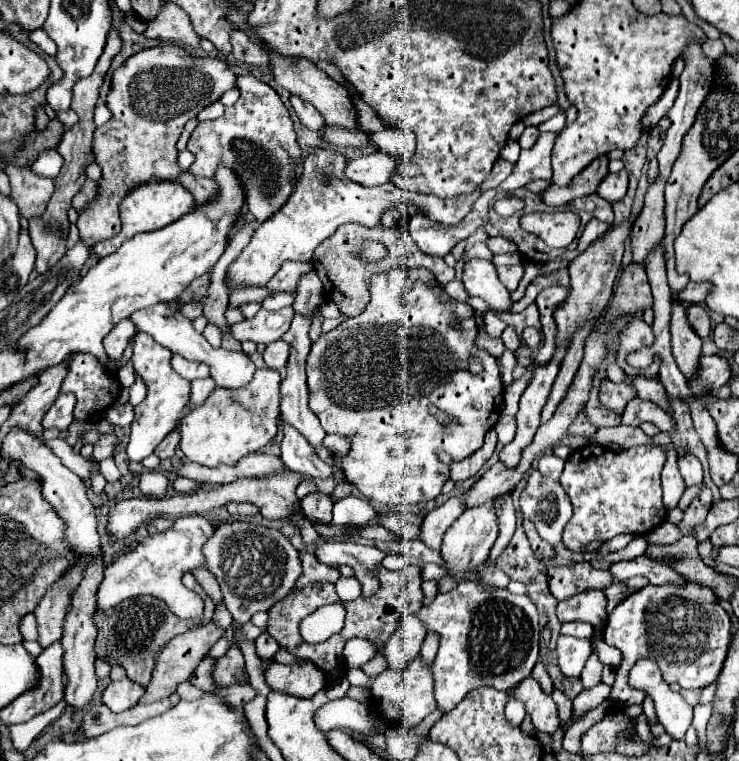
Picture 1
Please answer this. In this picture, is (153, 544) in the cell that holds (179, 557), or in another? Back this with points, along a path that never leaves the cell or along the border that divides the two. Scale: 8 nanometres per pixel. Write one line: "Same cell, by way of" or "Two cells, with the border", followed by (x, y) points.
Same cell, by way of (166, 557)

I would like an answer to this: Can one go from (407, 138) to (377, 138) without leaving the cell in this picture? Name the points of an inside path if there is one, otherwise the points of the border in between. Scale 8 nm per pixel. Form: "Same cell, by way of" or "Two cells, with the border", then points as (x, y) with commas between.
Same cell, by way of (392, 140)

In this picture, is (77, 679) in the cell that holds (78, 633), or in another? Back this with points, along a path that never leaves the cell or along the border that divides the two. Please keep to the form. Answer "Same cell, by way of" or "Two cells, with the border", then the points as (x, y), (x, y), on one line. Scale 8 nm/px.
Same cell, by way of (76, 656)

